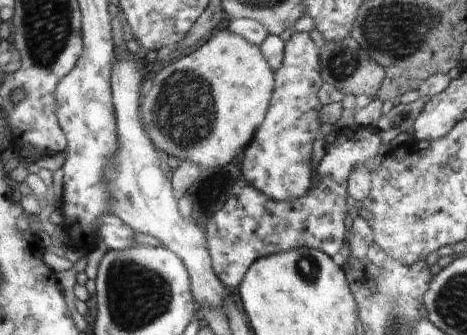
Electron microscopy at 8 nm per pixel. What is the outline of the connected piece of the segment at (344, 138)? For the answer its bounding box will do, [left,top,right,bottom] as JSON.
[205,125,384,290]

